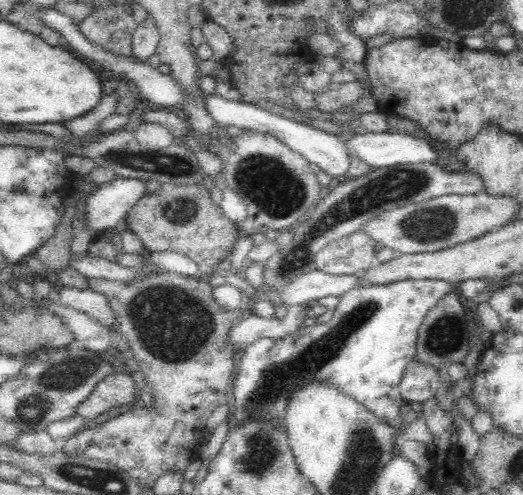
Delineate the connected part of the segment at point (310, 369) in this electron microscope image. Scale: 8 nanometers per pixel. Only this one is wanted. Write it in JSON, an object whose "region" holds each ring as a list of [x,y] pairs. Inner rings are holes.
{"region":[[[406,279],[386,285],[354,287],[339,296],[339,303],[333,310],[333,316],[325,324],[304,325],[284,338],[257,338],[244,348],[238,375],[234,382],[231,382],[230,388],[233,389],[235,398],[229,413],[231,423],[236,424],[252,417],[266,417],[284,424],[283,416],[290,395],[293,395],[294,389],[299,389],[305,382],[314,379],[330,381],[332,385],[336,385],[372,413],[390,422],[400,414],[400,406],[406,403],[401,398],[399,382],[406,366],[415,357],[415,344],[420,325],[430,309],[453,288],[457,288],[457,285],[430,279]]]}

